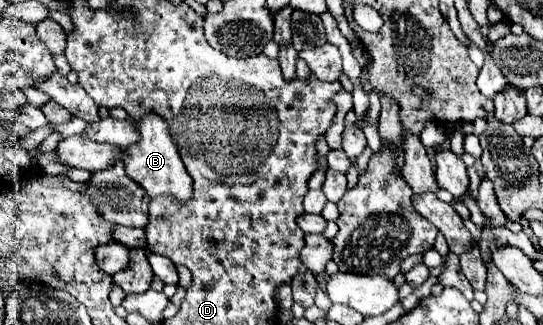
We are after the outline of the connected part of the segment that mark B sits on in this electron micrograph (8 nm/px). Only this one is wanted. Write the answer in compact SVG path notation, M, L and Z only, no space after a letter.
M147 114L143 116L143 122L137 124L137 130L141 134L141 140L135 146L127 148L127 156L123 160L127 176L133 178L139 186L143 186L151 198L167 194L173 198L175 204L183 206L187 200L191 200L193 178L189 176L189 172L185 170L179 158L177 146L173 144L173 138L169 134L169 126L157 114Z

